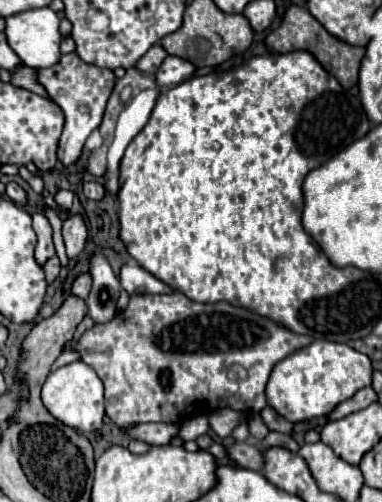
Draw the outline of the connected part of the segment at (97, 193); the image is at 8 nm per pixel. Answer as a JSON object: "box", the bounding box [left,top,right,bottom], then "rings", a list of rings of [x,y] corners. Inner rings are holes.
{"box":[83,180,105,200],"rings":[[[91,180],[91,182],[83,182],[83,192],[87,198],[93,198],[93,200],[101,200],[103,194],[105,194],[105,188],[97,182],[97,180]]]}

